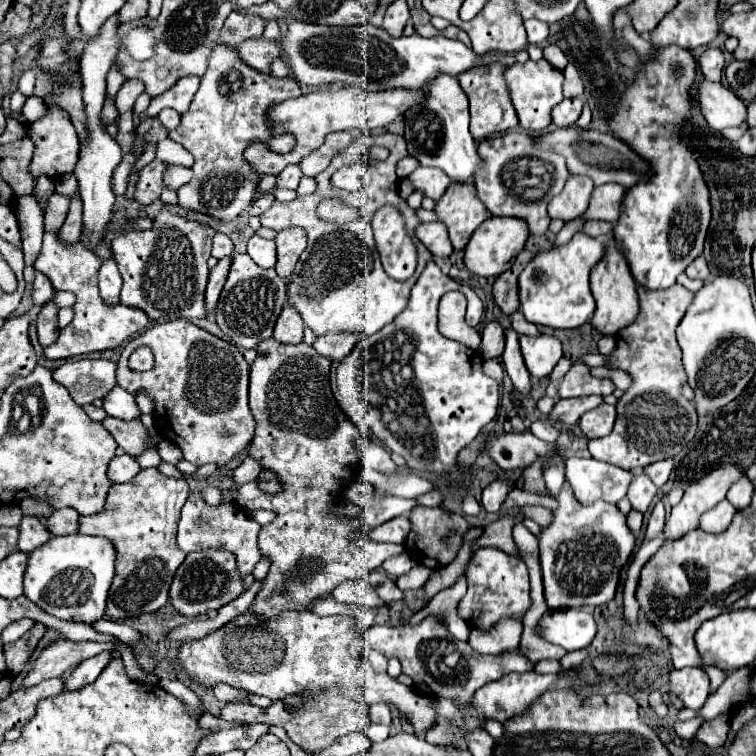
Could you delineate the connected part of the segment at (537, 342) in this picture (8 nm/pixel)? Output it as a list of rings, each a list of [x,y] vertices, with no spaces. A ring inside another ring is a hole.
[[[521,336],[521,354],[525,360],[525,366],[533,380],[541,380],[551,374],[555,364],[561,360],[561,342],[553,336]]]

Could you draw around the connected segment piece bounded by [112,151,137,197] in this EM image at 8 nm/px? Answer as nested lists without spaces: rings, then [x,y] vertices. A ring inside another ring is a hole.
[[[132,151],[123,156],[119,166],[115,170],[113,175],[113,191],[115,195],[124,195],[128,186],[128,177],[131,172],[133,164],[135,164],[137,158]]]

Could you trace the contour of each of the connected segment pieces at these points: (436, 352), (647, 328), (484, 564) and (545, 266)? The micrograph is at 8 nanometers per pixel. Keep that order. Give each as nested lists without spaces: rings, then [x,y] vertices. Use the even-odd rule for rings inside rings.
[[[429,260],[429,264],[425,266],[423,274],[419,276],[419,280],[415,282],[415,286],[411,290],[405,310],[401,314],[397,314],[391,324],[381,328],[381,332],[359,342],[353,348],[353,352],[345,360],[341,360],[341,364],[337,368],[337,388],[341,394],[361,394],[363,386],[357,382],[357,368],[381,368],[383,366],[381,362],[389,362],[389,384],[387,384],[389,426],[381,420],[379,412],[375,412],[371,406],[367,406],[365,422],[369,426],[369,432],[375,438],[379,438],[391,452],[401,454],[405,458],[407,466],[413,468],[413,472],[433,472],[433,474],[443,474],[443,476],[457,476],[459,470],[455,468],[455,460],[457,460],[459,450],[465,448],[465,440],[475,440],[477,434],[481,432],[481,428],[485,424],[489,424],[497,414],[501,382],[483,372],[483,358],[479,352],[475,352],[455,340],[447,340],[437,330],[437,304],[439,304],[439,298],[443,296],[443,292],[449,292],[449,290],[459,290],[467,296],[465,319],[471,326],[477,326],[477,320],[481,320],[481,316],[483,316],[483,304],[481,304],[479,296],[473,292],[471,286],[445,276],[439,270],[439,266],[433,260]],[[401,360],[409,360],[411,372],[413,372],[411,378],[401,376]]]
[[[675,284],[673,288],[667,290],[645,290],[645,288],[637,288],[639,292],[639,314],[637,318],[625,326],[619,336],[617,336],[617,348],[613,350],[613,366],[627,370],[633,376],[633,384],[631,388],[625,392],[623,398],[619,398],[617,404],[617,422],[615,428],[609,436],[597,438],[597,440],[589,440],[589,452],[593,458],[601,460],[601,462],[609,462],[615,464],[619,468],[625,470],[641,470],[657,460],[665,460],[665,458],[673,458],[677,456],[683,446],[693,440],[695,430],[697,430],[697,414],[695,408],[689,400],[685,400],[681,396],[681,384],[687,380],[683,364],[681,364],[681,348],[675,340],[675,326],[681,322],[681,316],[685,316],[689,304],[693,302],[693,292],[689,292],[685,286]]]
[[[479,548],[465,572],[467,578],[467,594],[459,602],[459,616],[469,622],[473,628],[489,630],[503,618],[523,620],[525,612],[531,608],[529,596],[529,570],[521,558],[505,554],[499,548]]]
[[[577,232],[563,246],[539,248],[533,260],[519,276],[519,302],[527,322],[547,328],[579,328],[595,312],[595,300],[589,290],[589,270],[601,260],[603,244],[583,232]]]

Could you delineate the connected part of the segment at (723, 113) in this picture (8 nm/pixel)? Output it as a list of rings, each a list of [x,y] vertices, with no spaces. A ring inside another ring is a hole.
[[[701,78],[697,84],[697,102],[707,124],[715,130],[737,126],[747,116],[747,106],[723,84]]]

